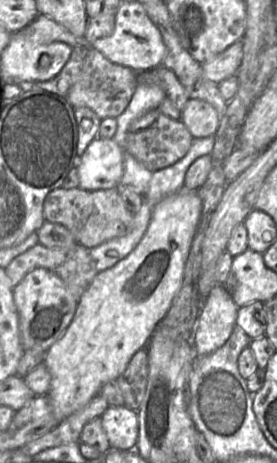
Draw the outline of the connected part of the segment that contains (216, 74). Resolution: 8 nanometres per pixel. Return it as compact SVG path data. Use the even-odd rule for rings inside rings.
M242 40L230 45L212 60L201 64L203 77L215 83L236 74L243 58Z

